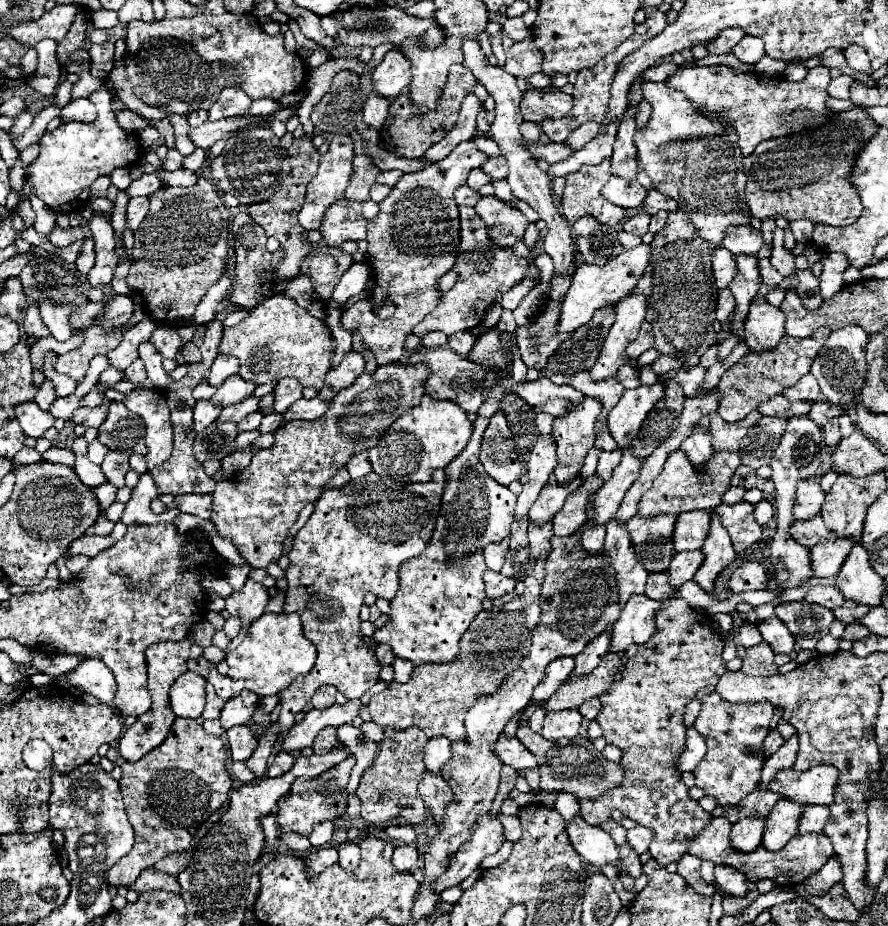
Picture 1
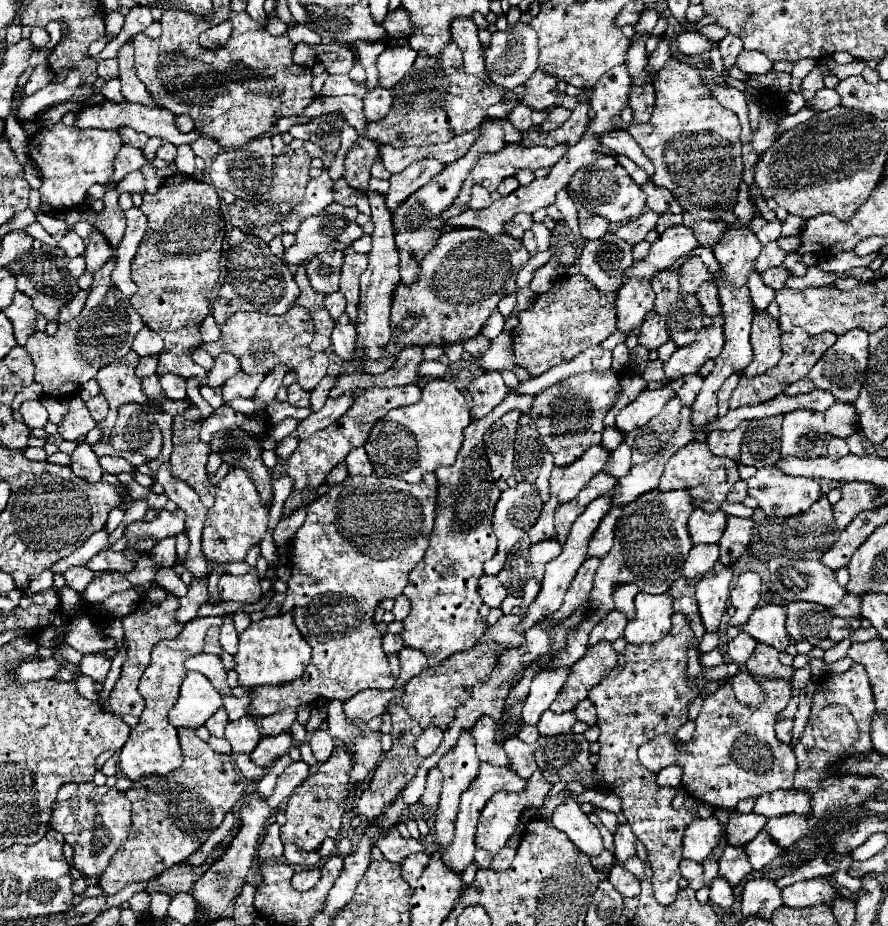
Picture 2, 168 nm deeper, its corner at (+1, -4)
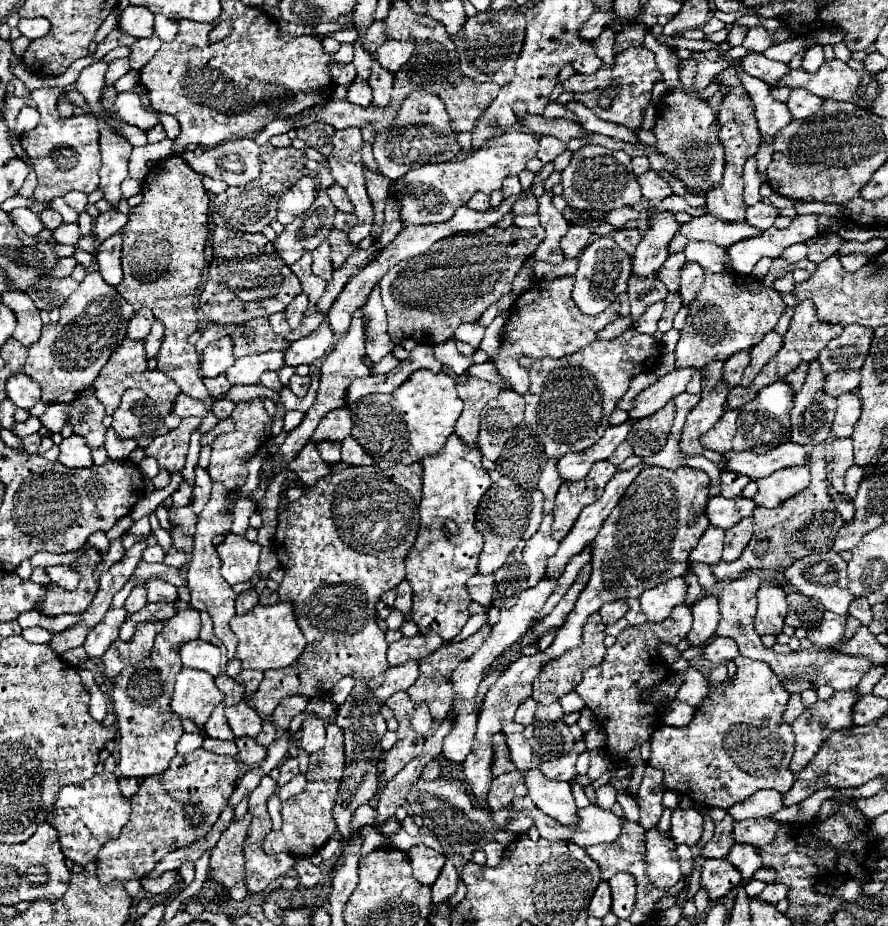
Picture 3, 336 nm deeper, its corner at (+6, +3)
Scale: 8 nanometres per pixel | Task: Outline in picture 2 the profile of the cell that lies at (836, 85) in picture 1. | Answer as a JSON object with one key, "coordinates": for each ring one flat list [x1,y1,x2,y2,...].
{"coordinates":[[831,88,819,90,815,94,815,98,809,102,809,106,815,108,815,110,829,110,829,108,835,108,839,104,841,104,841,96,835,90,831,90]]}

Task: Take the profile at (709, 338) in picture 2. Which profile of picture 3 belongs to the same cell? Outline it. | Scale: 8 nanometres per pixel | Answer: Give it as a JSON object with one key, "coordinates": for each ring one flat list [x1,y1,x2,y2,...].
{"coordinates":[[706,269,702,291,698,291,698,297,686,307,688,313,698,315,690,315,680,331,682,335,676,345,676,367,702,369,710,361,726,361,730,355,758,345,758,341,762,341,762,337,778,323,786,303,776,289,766,287,752,275,740,275,734,271,712,273]]}

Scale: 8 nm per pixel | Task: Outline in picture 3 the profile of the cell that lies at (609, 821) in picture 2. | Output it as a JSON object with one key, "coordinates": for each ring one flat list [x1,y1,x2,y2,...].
{"coordinates":[[610,783,602,785,602,787,596,791,596,795,598,795,598,805,600,805,602,809,612,809,612,805,616,803,616,789,614,789]]}

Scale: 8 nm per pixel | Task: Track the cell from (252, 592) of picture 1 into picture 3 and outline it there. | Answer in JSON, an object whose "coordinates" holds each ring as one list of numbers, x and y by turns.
{"coordinates":[[228,533,226,541,218,545,218,557,222,561,222,577,234,585,242,581,250,581,258,571,258,557,260,545,248,541,246,537]]}

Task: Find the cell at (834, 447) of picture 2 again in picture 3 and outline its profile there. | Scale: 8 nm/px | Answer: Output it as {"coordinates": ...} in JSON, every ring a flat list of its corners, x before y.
{"coordinates":[[852,439,832,441,832,487,844,493,844,475,852,467]]}

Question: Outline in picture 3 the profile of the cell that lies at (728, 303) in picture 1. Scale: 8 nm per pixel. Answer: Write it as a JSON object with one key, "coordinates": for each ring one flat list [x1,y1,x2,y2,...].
{"coordinates":[[686,261,680,273,680,291,684,297,684,305,694,301,698,289,702,287,702,281,704,281,704,269,698,263]]}

